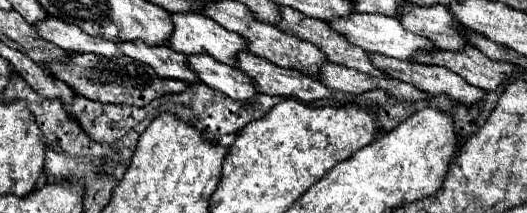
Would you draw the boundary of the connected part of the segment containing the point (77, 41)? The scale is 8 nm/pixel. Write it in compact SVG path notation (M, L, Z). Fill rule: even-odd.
M48 16L46 20L36 22L32 26L38 30L40 38L46 38L48 42L56 44L62 50L92 52L92 54L106 56L106 58L118 58L118 56L122 56L122 52L116 48L114 42L102 40L102 38L94 38L94 36L82 32L78 26L60 22L58 18Z

